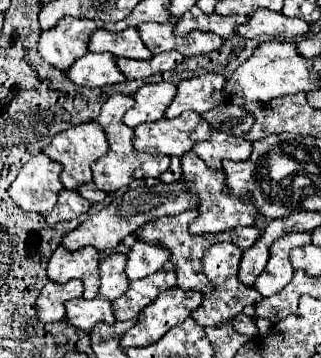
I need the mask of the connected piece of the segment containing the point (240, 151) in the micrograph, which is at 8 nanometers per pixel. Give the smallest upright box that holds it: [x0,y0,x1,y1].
[193,130,251,170]

